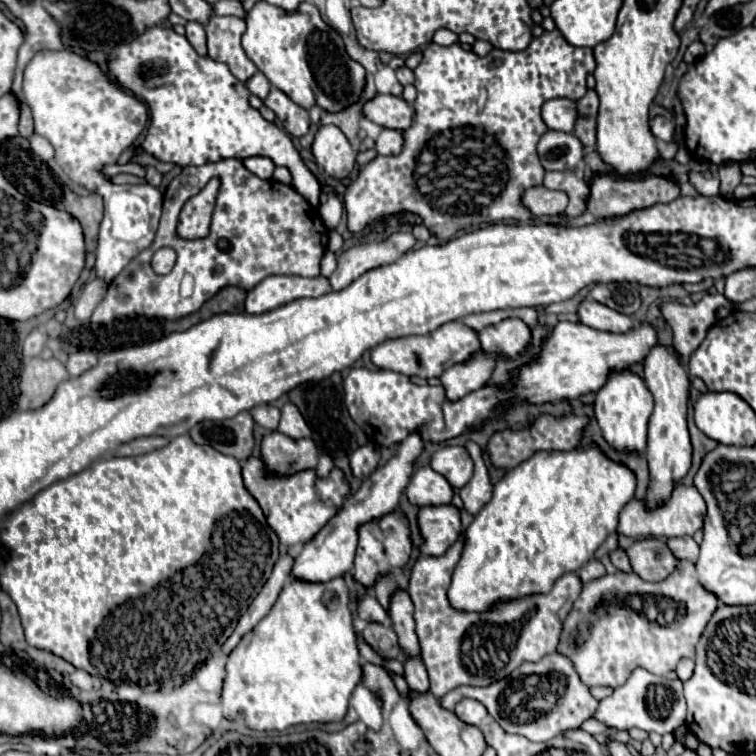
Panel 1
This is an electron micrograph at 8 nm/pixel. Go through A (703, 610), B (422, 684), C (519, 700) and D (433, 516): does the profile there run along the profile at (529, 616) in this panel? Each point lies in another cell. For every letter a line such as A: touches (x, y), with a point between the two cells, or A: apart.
A: touches (566, 617)
B: touches (426, 672)
C: touches (497, 680)
D: touches (446, 549)

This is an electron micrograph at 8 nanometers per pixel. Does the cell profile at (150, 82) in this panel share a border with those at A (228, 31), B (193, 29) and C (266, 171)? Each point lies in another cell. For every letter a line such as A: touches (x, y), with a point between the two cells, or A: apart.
A: touches (226, 66)
B: touches (194, 48)
C: touches (262, 156)

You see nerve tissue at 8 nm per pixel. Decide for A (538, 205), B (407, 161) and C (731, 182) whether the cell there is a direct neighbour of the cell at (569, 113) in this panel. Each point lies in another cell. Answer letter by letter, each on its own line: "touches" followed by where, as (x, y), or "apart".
A: apart
B: touches (549, 100)
C: apart

